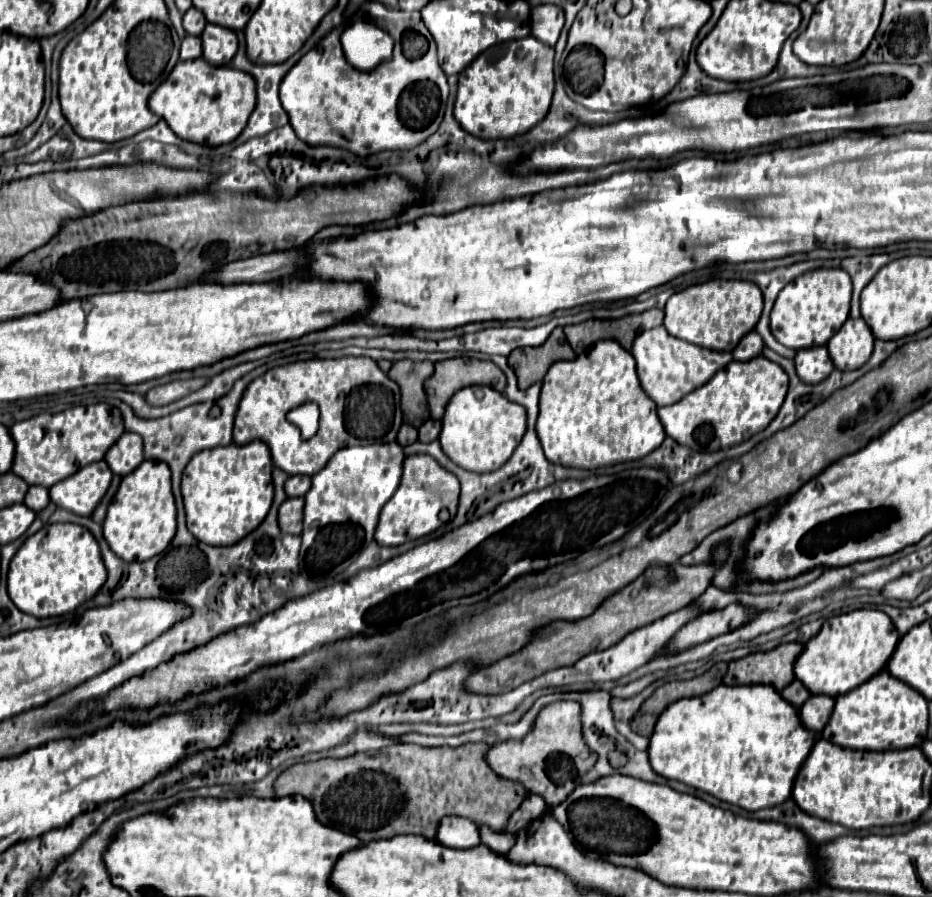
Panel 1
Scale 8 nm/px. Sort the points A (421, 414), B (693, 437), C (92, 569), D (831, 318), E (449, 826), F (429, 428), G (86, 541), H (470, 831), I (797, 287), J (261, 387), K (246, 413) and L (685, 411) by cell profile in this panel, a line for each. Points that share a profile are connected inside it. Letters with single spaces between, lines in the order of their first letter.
A
B L
C G
D I
E H
F
J K

